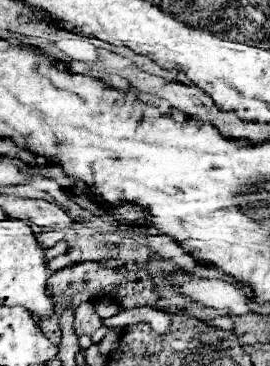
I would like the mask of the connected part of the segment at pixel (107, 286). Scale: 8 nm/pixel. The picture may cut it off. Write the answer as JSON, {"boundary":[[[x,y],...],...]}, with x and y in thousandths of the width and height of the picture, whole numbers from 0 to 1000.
{"boundary":[[[307,716],[307,721],[278,721],[278,727],[248,727],[204,749],[181,754],[174,765],[174,792],[181,809],[204,820],[204,858],[196,869],[144,869],[137,885],[159,902],[159,913],[211,945],[226,929],[226,891],[219,891],[219,863],[233,858],[241,836],[285,842],[300,825],[352,825],[367,814],[411,809],[441,825],[448,842],[515,842],[515,836],[574,836],[581,831],[581,792],[567,781],[567,765],[552,760],[552,749],[537,738],[419,738],[419,732],[389,732],[374,721],[352,716]]]}

